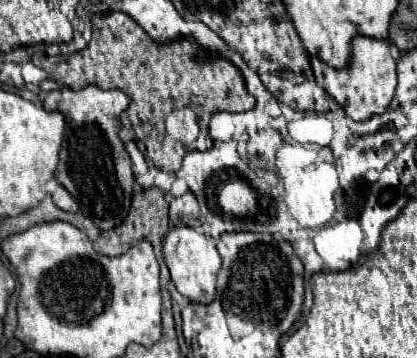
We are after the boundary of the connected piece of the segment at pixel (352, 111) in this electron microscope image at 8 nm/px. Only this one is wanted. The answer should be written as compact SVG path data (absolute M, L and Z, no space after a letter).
M356 35L352 39L352 59L344 69L328 67L322 59L310 57L310 65L316 77L318 87L322 87L328 95L332 95L346 111L346 115L354 121L370 119L386 111L394 97L396 89L396 61L390 53L390 43L386 39L372 39L364 35Z

